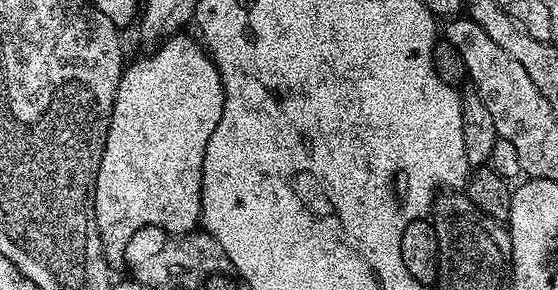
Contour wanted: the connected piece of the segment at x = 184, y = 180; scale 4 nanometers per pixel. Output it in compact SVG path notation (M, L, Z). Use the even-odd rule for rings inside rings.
M179 33L165 40L159 51L136 60L131 67L129 64L123 70L122 80L116 89L94 194L102 251L106 254L106 262L111 265L125 260L128 241L143 229L163 227L170 231L166 233L178 237L193 232L199 226L204 149L208 149L208 137L212 137L212 129L220 125L220 113L224 113L224 85L218 66L204 50L203 44L194 39L189 39L186 33Z

